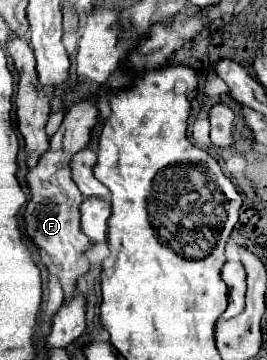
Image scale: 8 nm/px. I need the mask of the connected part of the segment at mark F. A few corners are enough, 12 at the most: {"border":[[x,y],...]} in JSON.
{"border":[[75,103],[27,173],[25,231],[63,299],[91,267],[69,161],[99,109]]}

